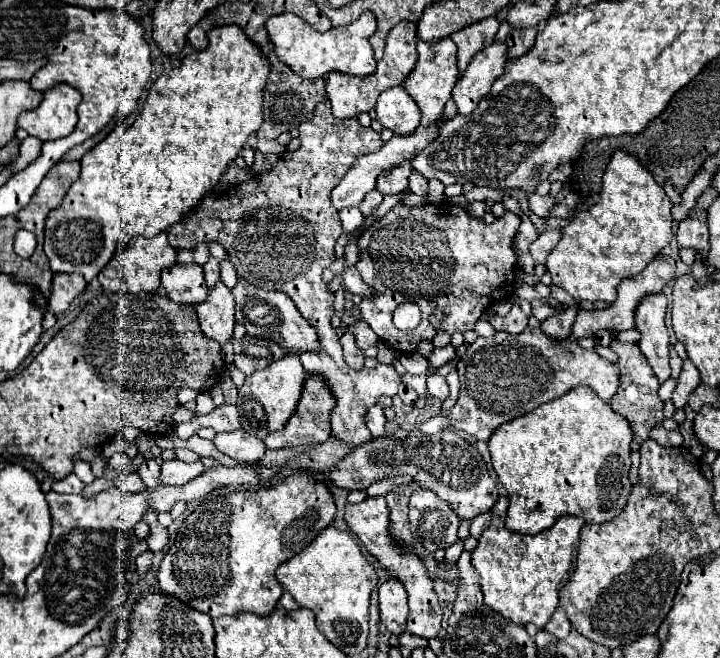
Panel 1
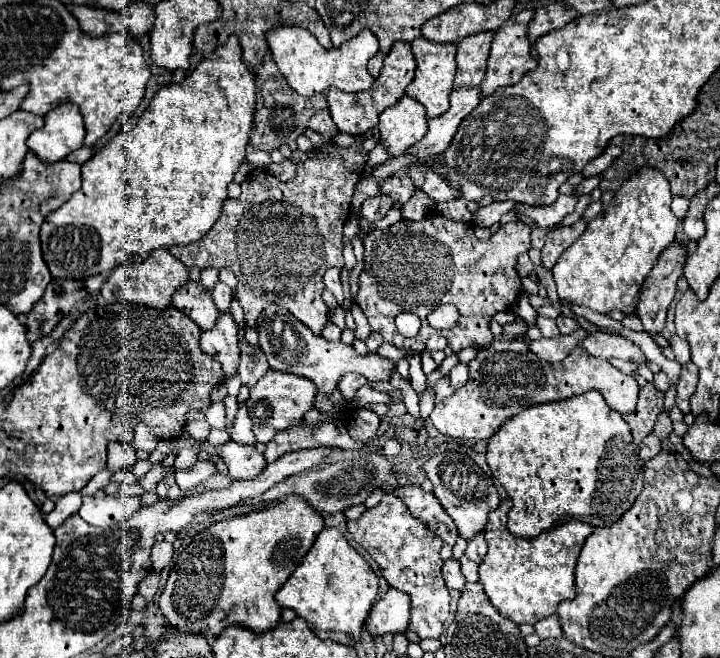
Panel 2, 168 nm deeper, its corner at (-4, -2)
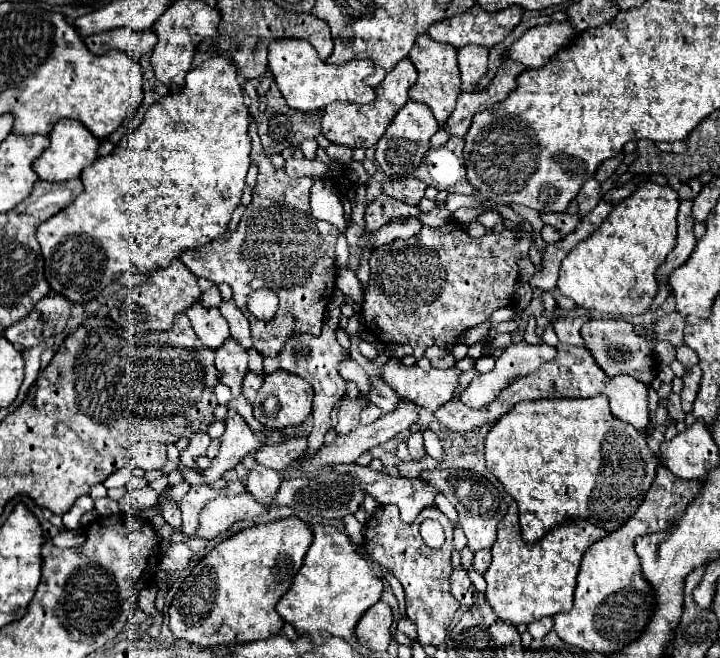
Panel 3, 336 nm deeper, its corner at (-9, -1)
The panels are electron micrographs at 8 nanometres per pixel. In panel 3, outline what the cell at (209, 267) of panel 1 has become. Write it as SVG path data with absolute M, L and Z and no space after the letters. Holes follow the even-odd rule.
M221 301L219 311L223 313L223 317L227 319L229 327L231 327L231 335L239 341L241 347L251 349L253 341L251 341L251 333L249 333L249 321L245 317L243 311L239 311L239 307L235 307L235 301Z

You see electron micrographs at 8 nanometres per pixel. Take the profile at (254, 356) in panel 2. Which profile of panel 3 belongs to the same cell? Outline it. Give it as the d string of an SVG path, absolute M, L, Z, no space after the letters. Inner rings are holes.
M249 371L243 379L243 395L249 399L249 401L255 401L255 393L257 389L263 385L263 377L265 375L257 375L253 371Z

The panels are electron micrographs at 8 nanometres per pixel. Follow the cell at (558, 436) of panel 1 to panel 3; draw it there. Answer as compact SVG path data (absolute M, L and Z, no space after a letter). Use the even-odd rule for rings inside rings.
M607 395L589 399L539 399L515 405L489 429L485 459L487 469L517 501L521 537L529 543L539 541L549 529L567 519L587 519L609 533L619 529L641 505L659 463L641 431L635 431L635 427L621 419L613 419Z

